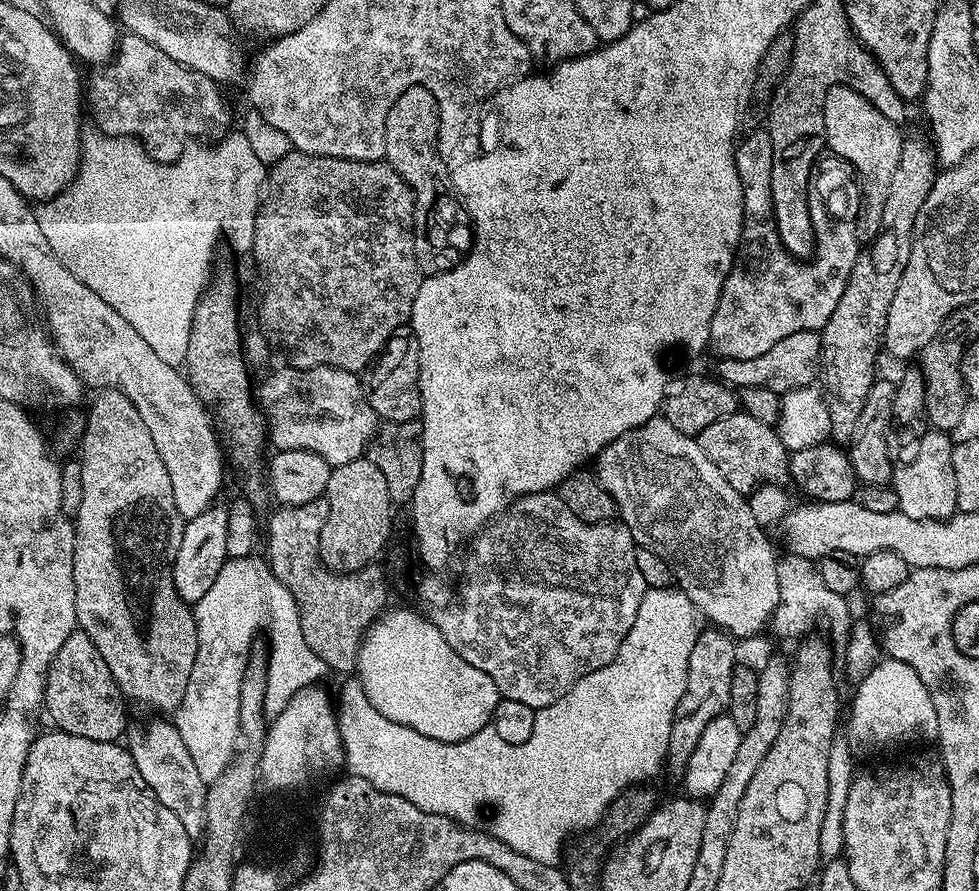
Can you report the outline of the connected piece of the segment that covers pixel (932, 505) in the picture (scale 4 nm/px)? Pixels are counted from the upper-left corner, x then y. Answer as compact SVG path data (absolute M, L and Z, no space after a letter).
M930 430L918 446L918 454L912 462L899 465L893 471L891 487L898 494L898 510L906 518L919 520L947 520L956 515L958 490L954 483L954 440L949 433Z

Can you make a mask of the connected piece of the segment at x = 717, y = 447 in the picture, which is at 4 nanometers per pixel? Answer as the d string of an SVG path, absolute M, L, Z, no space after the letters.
M737 410L726 418L718 418L718 422L710 422L710 426L700 432L698 439L706 458L710 458L710 462L722 470L722 478L726 478L734 490L748 494L757 485L780 482L788 476L790 453L782 446L775 427L763 424L749 412Z

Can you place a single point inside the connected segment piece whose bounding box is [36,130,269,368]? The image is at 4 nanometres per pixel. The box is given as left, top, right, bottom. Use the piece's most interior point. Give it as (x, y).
(141, 234)

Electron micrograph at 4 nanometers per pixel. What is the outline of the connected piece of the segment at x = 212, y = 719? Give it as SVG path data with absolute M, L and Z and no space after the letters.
M253 554L246 558L229 558L218 570L218 578L210 586L208 593L194 606L196 629L198 630L198 654L194 658L194 670L190 670L190 682L186 682L186 694L180 707L174 713L175 726L194 758L195 768L207 785L213 784L228 768L228 763L238 751L240 723L238 722L238 698L242 686L244 665L257 643L256 624L276 608L276 604L284 604L288 600L288 591L282 582L272 573L267 559Z

